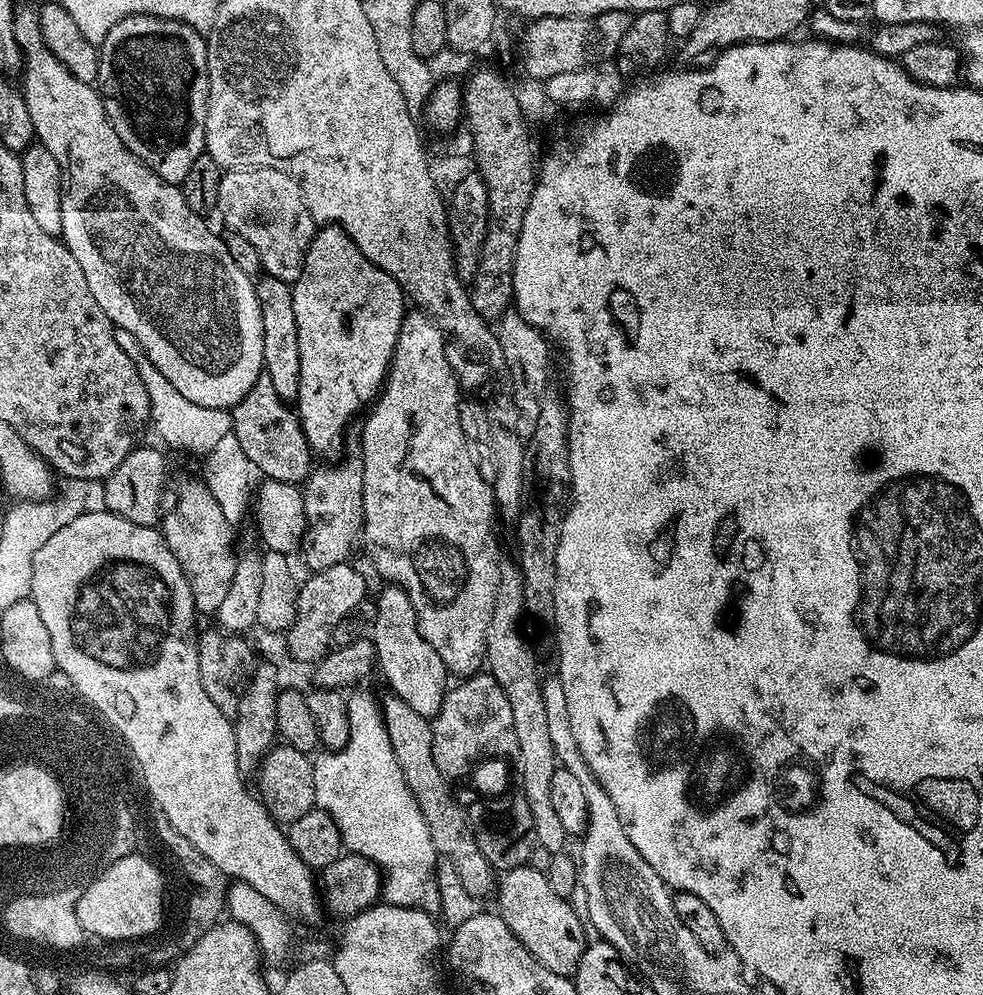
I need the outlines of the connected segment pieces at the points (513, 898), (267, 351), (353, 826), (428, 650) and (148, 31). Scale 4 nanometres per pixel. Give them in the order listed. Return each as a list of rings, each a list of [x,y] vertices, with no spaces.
[[[531,866],[505,872],[499,877],[495,896],[495,911],[531,956],[546,966],[546,970],[554,970],[554,974],[575,977],[576,967],[586,947],[586,924],[581,913],[569,901],[558,898],[558,894],[550,890],[547,875]]]
[[[264,274],[255,281],[256,297],[262,310],[263,375],[270,378],[278,398],[295,401],[300,389],[300,359],[298,358],[298,320],[294,318],[292,285]]]
[[[356,692],[347,697],[350,736],[346,746],[335,754],[328,754],[324,768],[313,767],[316,808],[328,812],[340,831],[343,847],[349,853],[365,856],[382,873],[383,903],[398,908],[420,908],[421,911],[436,914],[440,910],[439,886],[436,881],[438,853],[430,838],[430,826],[418,810],[414,794],[406,786],[406,778],[398,766],[384,725],[384,713],[378,700],[368,692]]]
[[[388,584],[379,589],[380,597],[376,600],[376,617],[372,620],[372,632],[370,639],[373,642],[378,661],[378,672],[384,675],[384,680],[389,684],[391,695],[397,696],[414,714],[425,718],[435,718],[440,713],[440,707],[444,701],[444,694],[450,684],[450,673],[442,658],[438,658],[438,650],[422,638],[422,634],[416,625],[416,615],[414,614],[414,605],[411,604],[410,598],[404,588],[398,587],[397,584]]]
[[[128,16],[118,22],[106,34],[106,38],[98,45],[100,54],[100,78],[98,91],[100,99],[104,101],[104,109],[109,122],[114,126],[118,138],[122,138],[124,146],[133,152],[150,171],[158,174],[165,184],[183,185],[186,174],[190,174],[190,166],[194,166],[196,159],[205,155],[204,135],[206,134],[206,114],[208,113],[208,42],[201,33],[195,32],[181,20],[167,20],[157,16]]]

